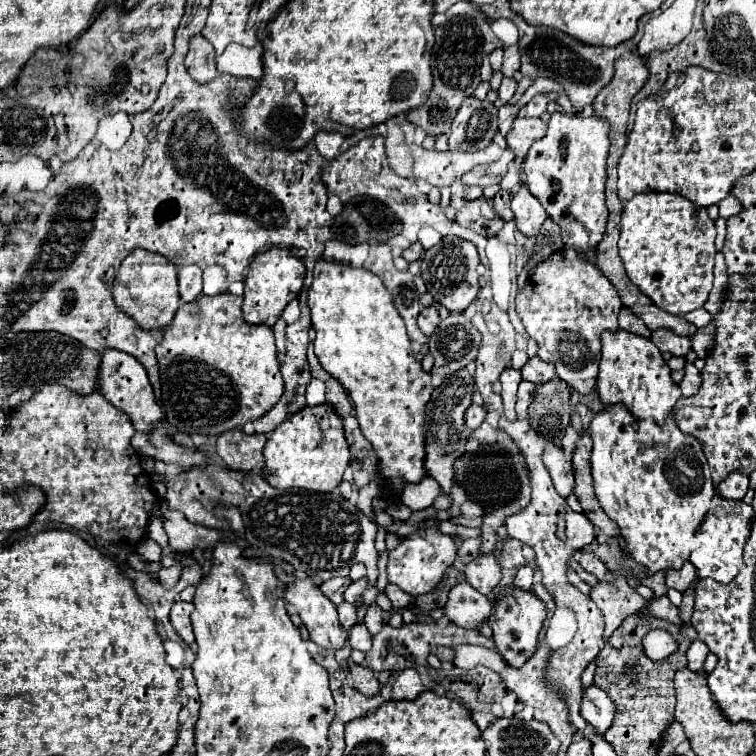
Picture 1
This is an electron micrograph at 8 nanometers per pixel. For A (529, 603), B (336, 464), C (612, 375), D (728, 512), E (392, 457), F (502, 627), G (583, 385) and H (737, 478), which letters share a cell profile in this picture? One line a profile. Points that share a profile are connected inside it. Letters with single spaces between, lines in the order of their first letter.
A F
B
C
D
E
G
H

